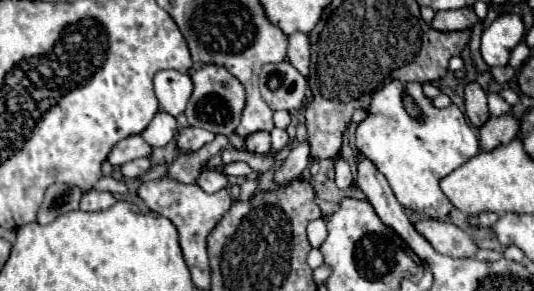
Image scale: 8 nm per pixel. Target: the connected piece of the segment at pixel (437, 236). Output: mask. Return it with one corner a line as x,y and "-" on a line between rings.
419,219
413,223
419,235
423,235
435,251
449,257
473,257
477,251
475,241
459,227
439,219

